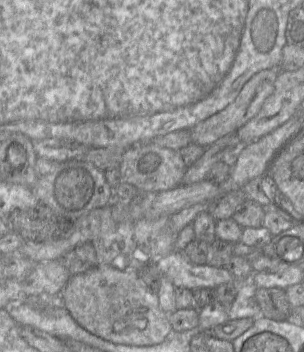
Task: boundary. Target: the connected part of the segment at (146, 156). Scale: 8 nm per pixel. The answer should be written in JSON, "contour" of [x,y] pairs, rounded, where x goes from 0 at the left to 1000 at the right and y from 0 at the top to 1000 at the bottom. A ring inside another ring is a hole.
{"contour":[[[503,406],[414,423],[391,477],[401,517],[444,528],[467,551],[516,551],[599,526],[615,483],[589,426],[523,418]]]}

